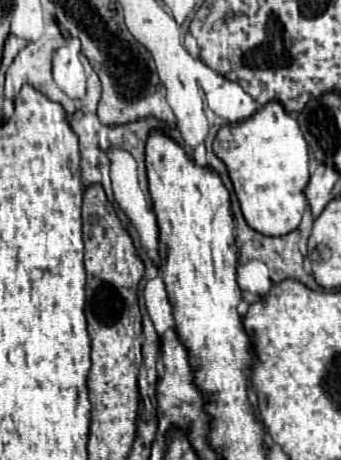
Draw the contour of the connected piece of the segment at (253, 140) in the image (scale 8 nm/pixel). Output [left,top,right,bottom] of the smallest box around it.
[214,103,310,237]

